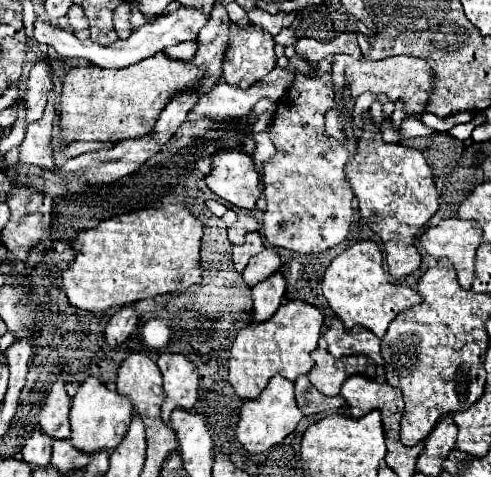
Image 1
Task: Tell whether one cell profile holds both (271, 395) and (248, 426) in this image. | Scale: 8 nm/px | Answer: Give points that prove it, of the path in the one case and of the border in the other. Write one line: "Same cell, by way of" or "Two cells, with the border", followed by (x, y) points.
Same cell, by way of (258, 411)

